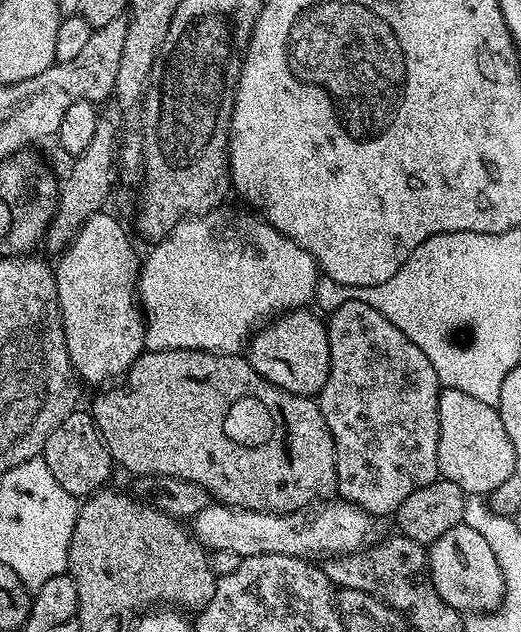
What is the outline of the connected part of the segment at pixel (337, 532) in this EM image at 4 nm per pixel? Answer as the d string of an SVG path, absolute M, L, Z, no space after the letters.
M331 498L298 512L257 512L211 502L204 510L200 510L200 514L192 517L194 537L211 553L229 550L241 557L260 554L303 558L346 556L350 552L361 552L375 543L374 524L375 517L369 512L341 498Z

